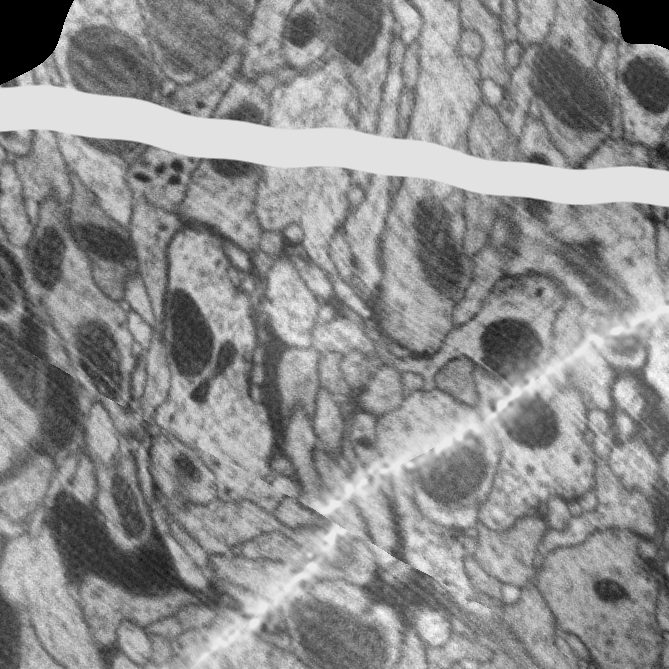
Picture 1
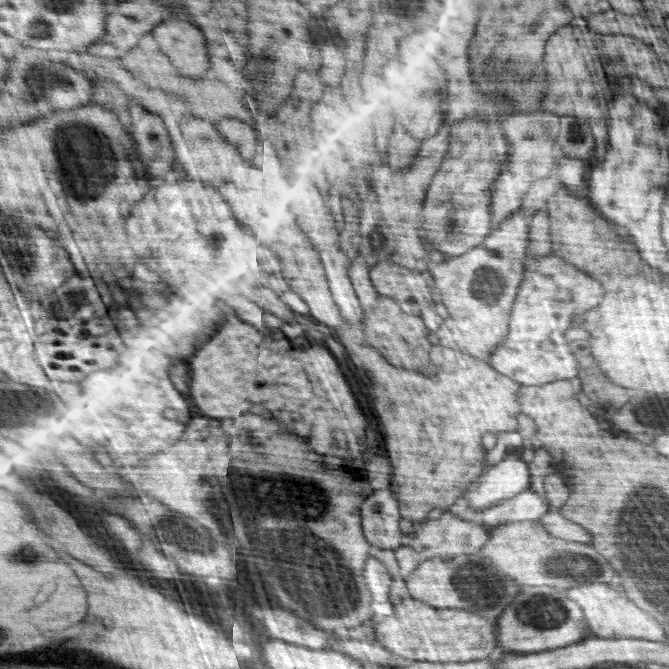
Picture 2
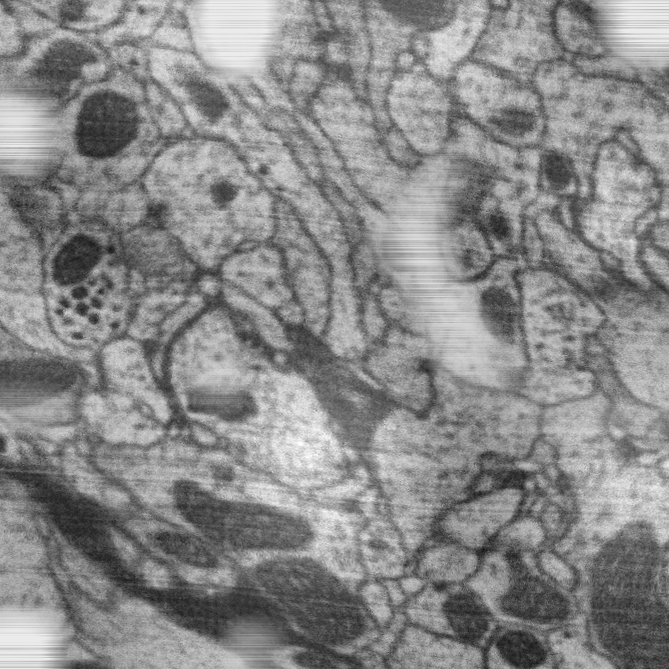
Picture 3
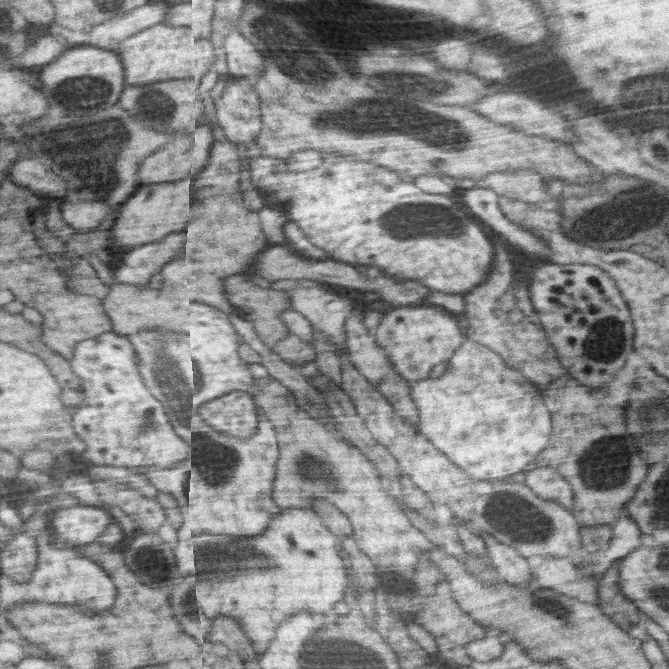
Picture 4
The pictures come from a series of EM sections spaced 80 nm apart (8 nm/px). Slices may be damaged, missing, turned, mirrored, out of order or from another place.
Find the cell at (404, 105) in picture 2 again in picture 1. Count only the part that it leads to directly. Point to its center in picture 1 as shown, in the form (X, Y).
(602, 241)

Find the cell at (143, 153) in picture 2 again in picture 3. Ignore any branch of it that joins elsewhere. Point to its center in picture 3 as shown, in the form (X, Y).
(170, 118)

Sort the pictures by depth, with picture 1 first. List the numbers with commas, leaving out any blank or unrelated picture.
1, 4, 3, 2

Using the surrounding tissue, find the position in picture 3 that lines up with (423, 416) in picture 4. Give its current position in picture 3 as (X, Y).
(275, 211)

